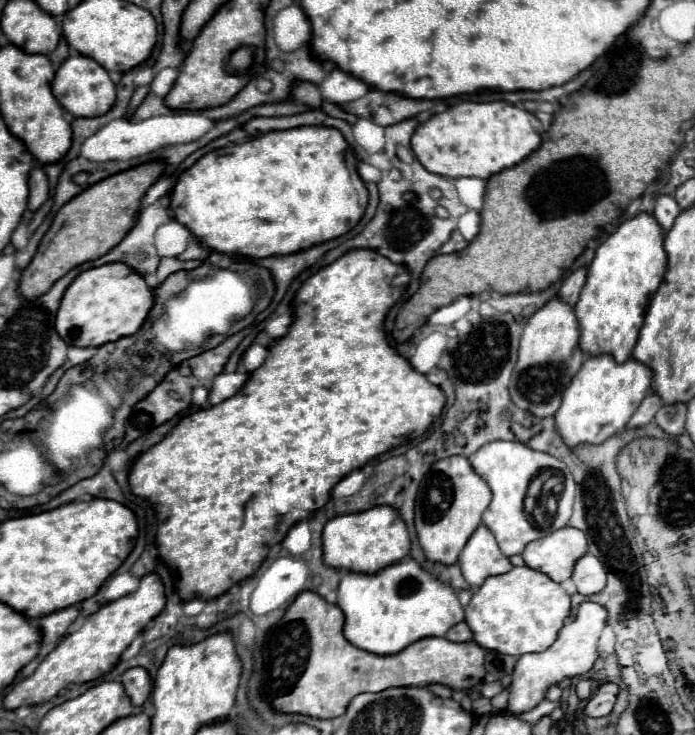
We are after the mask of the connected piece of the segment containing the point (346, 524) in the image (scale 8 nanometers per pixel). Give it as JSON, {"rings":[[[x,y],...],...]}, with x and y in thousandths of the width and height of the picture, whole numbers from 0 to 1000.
{"rings":[[[540,687],[519,698],[494,698],[471,709],[465,720],[465,763],[473,771],[496,777],[537,780],[560,766],[571,766],[588,755],[591,733],[574,695],[560,687]]]}

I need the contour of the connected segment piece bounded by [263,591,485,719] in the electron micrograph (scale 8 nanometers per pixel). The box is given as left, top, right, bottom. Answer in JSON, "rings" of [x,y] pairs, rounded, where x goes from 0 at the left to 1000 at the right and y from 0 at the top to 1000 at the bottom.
{"rings":[[[436,804],[413,826],[404,845],[387,859],[381,872],[381,924],[378,946],[381,951],[407,970],[436,970],[459,978],[479,978],[496,970],[502,954],[517,943],[542,943],[560,935],[614,935],[623,929],[640,932],[646,937],[681,937],[695,927],[698,918],[698,883],[683,872],[652,875],[640,867],[612,867],[568,891],[540,891],[514,883],[494,867],[496,837],[485,823],[471,820],[453,804]]]}

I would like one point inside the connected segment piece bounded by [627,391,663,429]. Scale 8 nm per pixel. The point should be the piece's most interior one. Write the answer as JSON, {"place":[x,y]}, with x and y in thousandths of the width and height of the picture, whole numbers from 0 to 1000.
{"place":[937,548]}

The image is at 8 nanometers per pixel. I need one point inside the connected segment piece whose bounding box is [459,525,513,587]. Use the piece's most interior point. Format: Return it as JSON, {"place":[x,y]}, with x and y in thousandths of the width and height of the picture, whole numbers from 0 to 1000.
{"place":[692,758]}

